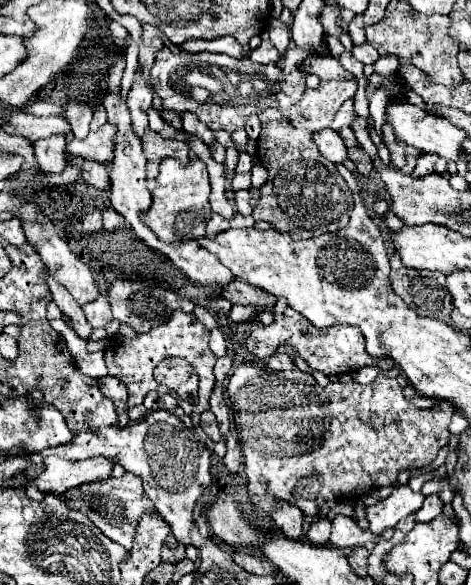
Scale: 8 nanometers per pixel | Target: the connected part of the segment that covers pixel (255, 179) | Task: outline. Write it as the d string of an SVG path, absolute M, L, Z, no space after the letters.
M253 157L253 160L255 162L250 170L251 184L253 187L259 189L268 180L268 172L256 161L255 157Z

